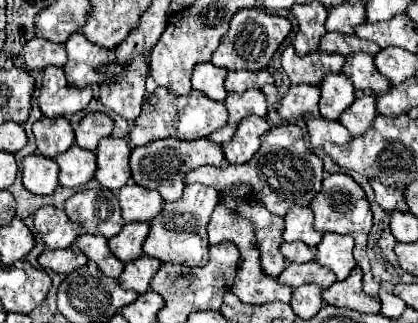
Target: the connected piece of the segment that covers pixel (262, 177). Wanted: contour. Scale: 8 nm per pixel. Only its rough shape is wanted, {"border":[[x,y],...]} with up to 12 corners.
{"border":[[296,124],[262,136],[240,166],[200,166],[184,176],[222,192],[248,182],[276,216],[308,206],[322,160]]}

